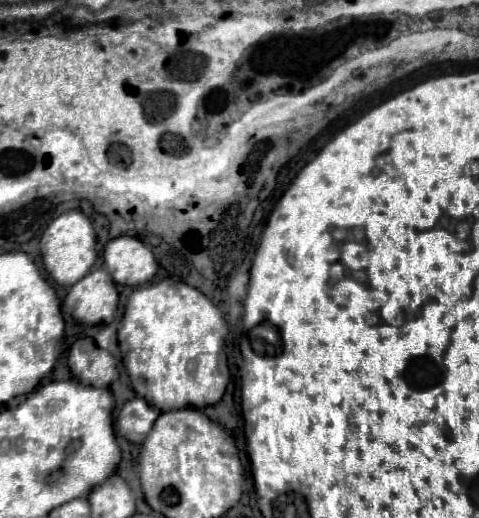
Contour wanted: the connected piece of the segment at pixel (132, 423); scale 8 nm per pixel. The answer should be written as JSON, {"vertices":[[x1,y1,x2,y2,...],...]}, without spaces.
{"vertices":[[134,397,122,407,118,415,118,433,132,443,142,443,158,415,160,411,154,409,152,405,148,407,146,399]]}

